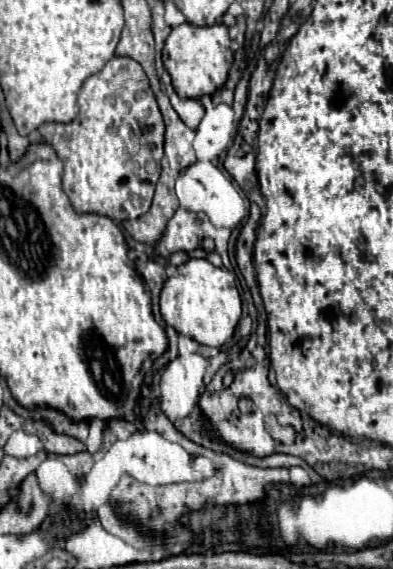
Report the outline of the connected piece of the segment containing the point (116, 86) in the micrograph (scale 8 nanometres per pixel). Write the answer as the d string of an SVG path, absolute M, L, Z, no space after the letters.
M113 56L103 70L85 80L77 104L79 113L73 122L39 126L39 134L65 166L63 190L75 212L101 214L113 222L145 214L159 180L165 124L141 64Z

